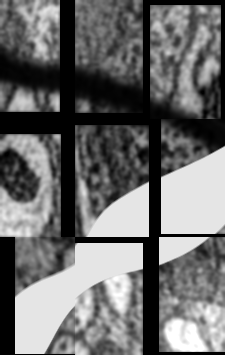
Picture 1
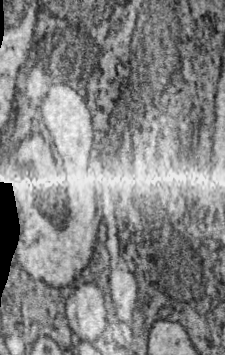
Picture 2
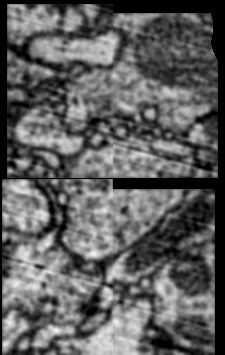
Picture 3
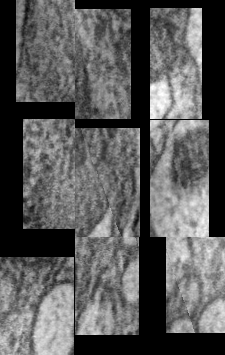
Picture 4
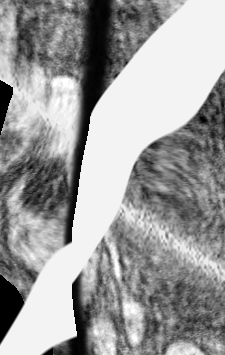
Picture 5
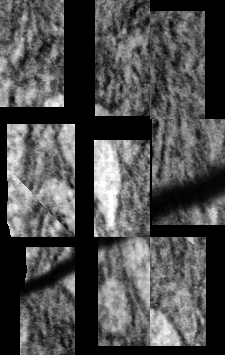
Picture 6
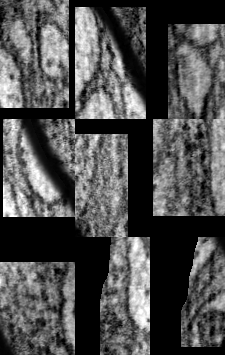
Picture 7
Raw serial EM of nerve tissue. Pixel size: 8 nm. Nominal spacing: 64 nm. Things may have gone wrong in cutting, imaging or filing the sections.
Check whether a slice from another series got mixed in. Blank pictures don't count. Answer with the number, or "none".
3

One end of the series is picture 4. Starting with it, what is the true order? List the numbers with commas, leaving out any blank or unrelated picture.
4, 7, 5, 2, 1, 6

